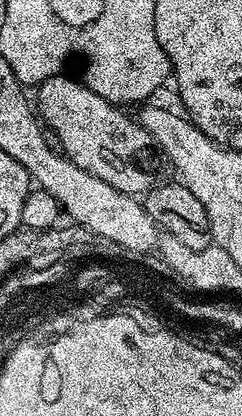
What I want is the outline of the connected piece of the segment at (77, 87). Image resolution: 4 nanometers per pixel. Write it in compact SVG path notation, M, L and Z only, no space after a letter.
M72 74L51 76L38 86L38 92L40 92L38 116L46 125L47 131L54 137L54 140L54 135L56 135L57 141L55 140L55 143L58 145L59 151L63 152L70 162L74 162L74 166L94 174L94 178L102 178L102 182L114 186L114 190L135 197L149 192L154 186L152 171L156 168L155 162L152 161L152 152L154 153L152 135L133 117L131 120L124 113L127 111L123 107L106 102L106 98L94 94L94 90L87 88L75 75L68 75Z

